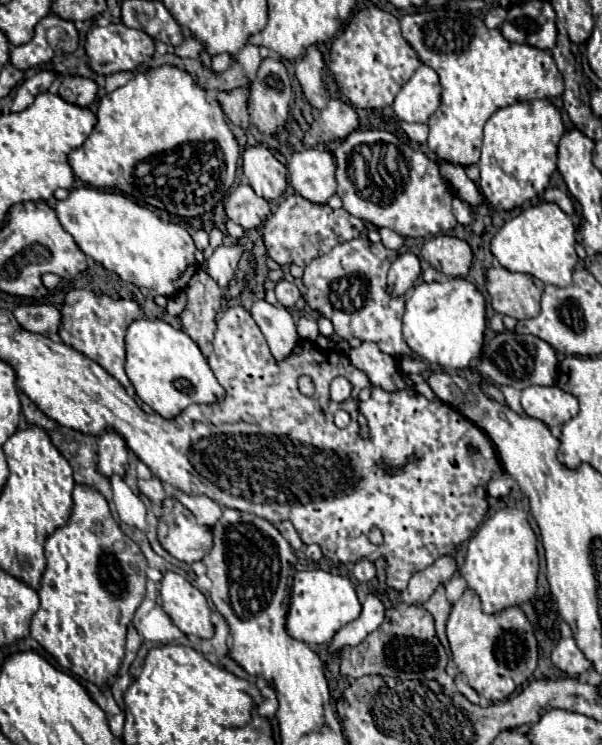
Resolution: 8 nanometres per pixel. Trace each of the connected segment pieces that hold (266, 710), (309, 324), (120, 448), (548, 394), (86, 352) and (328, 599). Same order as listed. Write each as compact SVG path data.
M257 680L255 682L261 696L263 696L263 702L257 704L257 714L267 718L267 720L273 720L275 718L275 712L277 712L277 696L275 696L275 690L265 682L265 680Z
M301 318L297 322L297 332L299 332L299 338L301 340L307 340L307 342L313 342L319 336L317 322L315 320L309 320L309 318Z
M105 430L103 434L97 436L99 444L99 472L105 476L119 474L123 476L127 470L127 458L129 458L129 448L123 440L121 434L115 430Z
M529 386L521 396L523 410L547 426L563 426L577 416L577 398L557 386Z
M73 288L65 294L65 302L63 302L63 308L61 308L61 326L59 326L59 336L61 340L75 348L77 352L81 352L83 356L87 356L89 360L97 362L101 368L105 368L127 392L133 392L133 386L125 374L125 332L129 328L131 322L143 318L143 308L141 304L135 300L135 298L117 298L113 300L111 296L103 294L103 296L95 296L91 290L87 288Z
M323 570L295 572L291 588L291 606L287 614L287 632L307 644L329 644L337 630L353 622L361 614L355 586L349 578Z

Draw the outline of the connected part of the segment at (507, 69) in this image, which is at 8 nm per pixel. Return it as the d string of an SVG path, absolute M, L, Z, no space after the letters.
M425 10L417 14L405 14L401 18L401 30L403 30L403 38L419 54L419 60L439 74L443 94L441 94L441 106L429 118L427 146L431 152L437 154L437 158L445 162L457 166L471 166L479 162L483 126L495 110L523 100L555 98L563 92L563 76L557 70L551 52L533 48L529 44L513 44L497 28L489 30L483 24L483 20L477 16L461 14L455 10Z

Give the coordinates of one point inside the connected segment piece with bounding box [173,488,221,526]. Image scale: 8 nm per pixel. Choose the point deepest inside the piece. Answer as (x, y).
(207, 512)

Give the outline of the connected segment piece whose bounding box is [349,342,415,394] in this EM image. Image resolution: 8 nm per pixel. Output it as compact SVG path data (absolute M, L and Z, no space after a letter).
M363 342L359 348L349 352L349 360L357 370L367 374L367 378L373 386L379 386L387 392L409 390L411 394L415 394L415 388L409 386L405 382L405 378L401 376L401 372L397 370L395 360L391 356L383 354L375 344Z

